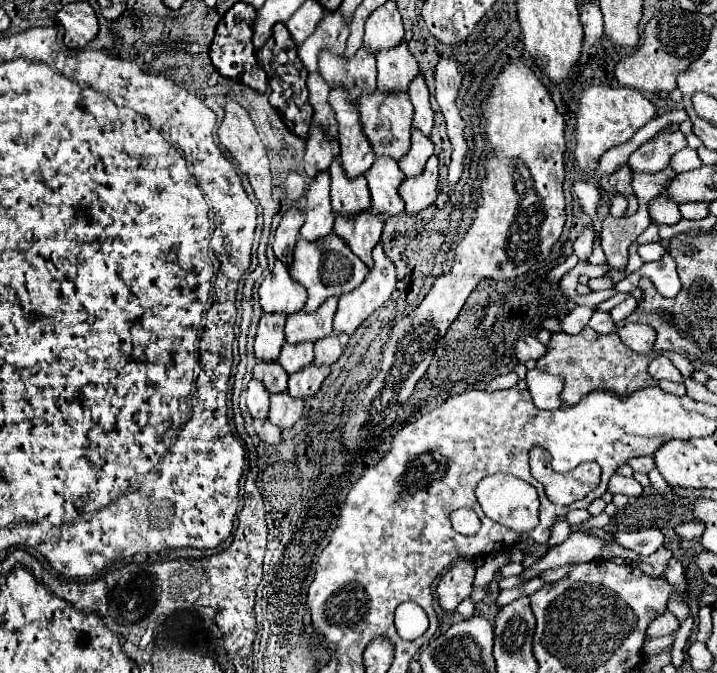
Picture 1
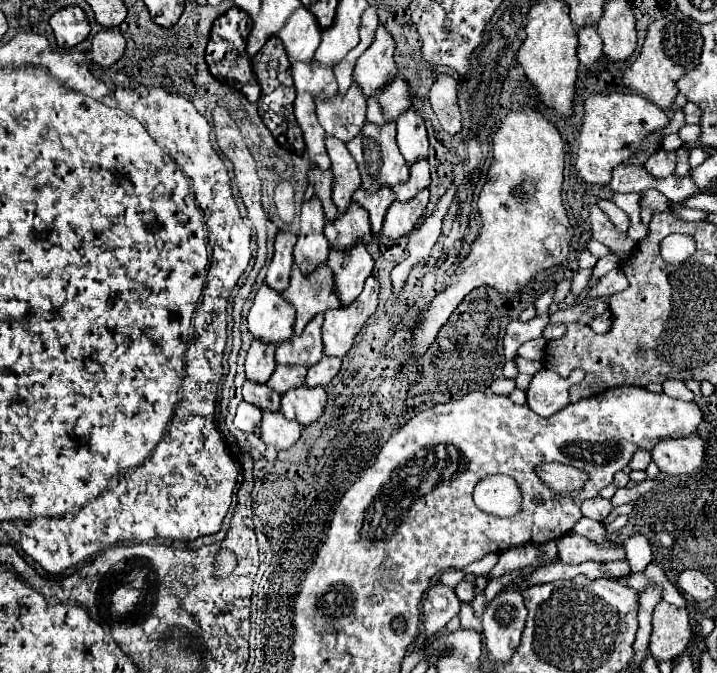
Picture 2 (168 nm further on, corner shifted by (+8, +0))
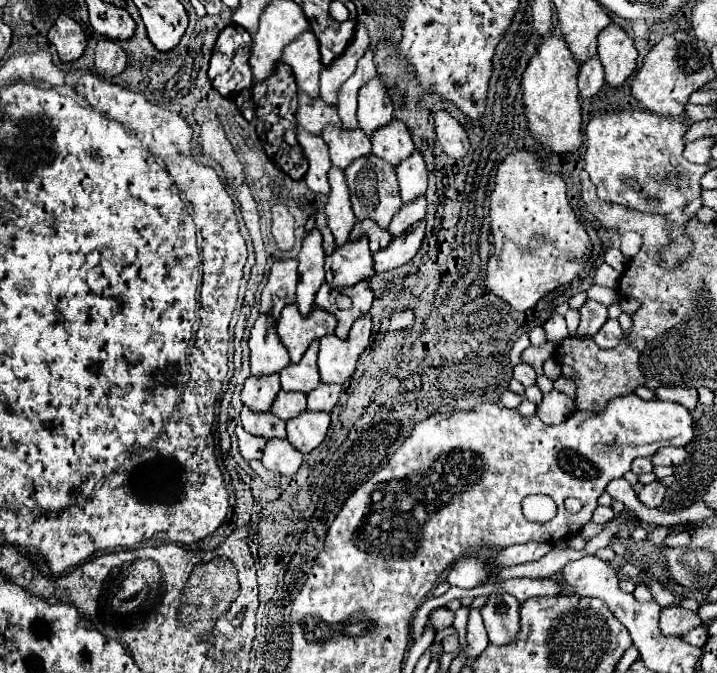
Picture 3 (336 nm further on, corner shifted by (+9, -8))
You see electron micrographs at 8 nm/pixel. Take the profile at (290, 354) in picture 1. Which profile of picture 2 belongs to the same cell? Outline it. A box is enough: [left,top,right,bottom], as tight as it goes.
[267,365,307,395]

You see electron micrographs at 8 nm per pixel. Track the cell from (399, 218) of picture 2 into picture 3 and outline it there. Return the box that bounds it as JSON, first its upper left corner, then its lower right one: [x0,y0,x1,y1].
[374,219,426,273]

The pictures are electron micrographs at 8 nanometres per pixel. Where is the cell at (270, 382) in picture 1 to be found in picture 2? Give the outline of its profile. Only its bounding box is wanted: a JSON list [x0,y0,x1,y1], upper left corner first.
[243,381,281,411]

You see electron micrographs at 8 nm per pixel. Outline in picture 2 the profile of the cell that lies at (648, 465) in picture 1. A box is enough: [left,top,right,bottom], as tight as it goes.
[629,449,651,469]

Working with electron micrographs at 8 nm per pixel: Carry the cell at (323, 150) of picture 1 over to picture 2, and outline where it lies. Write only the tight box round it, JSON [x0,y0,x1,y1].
[309,167,337,221]

